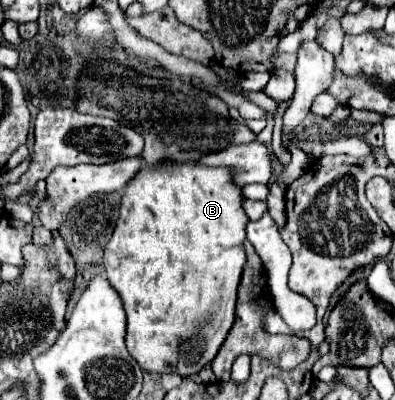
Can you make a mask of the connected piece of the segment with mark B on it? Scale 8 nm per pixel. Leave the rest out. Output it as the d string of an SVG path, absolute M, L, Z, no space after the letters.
M164 162L156 168L142 168L140 174L136 174L134 180L130 180L126 190L122 192L120 218L118 218L114 234L112 234L112 238L110 238L110 242L106 244L106 250L104 250L104 268L106 268L106 276L108 276L110 286L118 292L118 296L124 302L124 310L126 310L126 316L128 316L128 334L126 334L128 352L140 364L140 368L144 368L146 372L180 374L180 376L186 378L186 376L198 374L206 364L210 364L214 360L216 352L220 350L228 330L234 324L236 290L238 290L242 268L244 268L244 262L246 262L242 242L246 240L248 216L244 214L242 202L244 202L242 188L234 184L232 172L228 168L226 170L224 168L208 168L208 166L200 166L200 164L168 164L168 162Z

